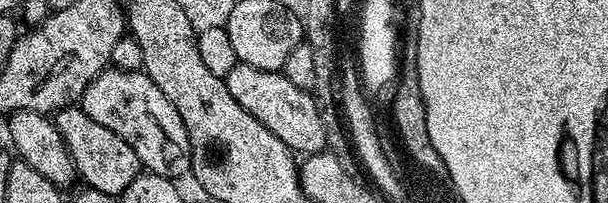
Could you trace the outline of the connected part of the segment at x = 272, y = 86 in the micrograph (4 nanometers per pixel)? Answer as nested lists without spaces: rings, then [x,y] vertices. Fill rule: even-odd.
[[[240,63],[233,67],[233,71],[229,71],[225,80],[229,95],[233,95],[233,99],[237,99],[237,103],[241,103],[241,107],[245,107],[245,111],[257,119],[257,123],[269,127],[269,131],[273,131],[273,135],[277,135],[277,139],[281,139],[281,143],[285,143],[292,153],[310,155],[327,149],[325,129],[321,127],[312,94],[289,83],[281,71],[270,73]]]

